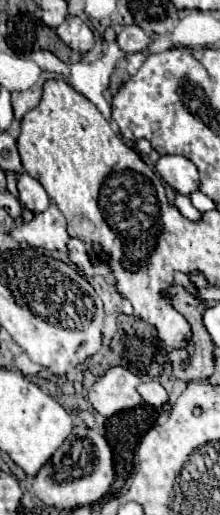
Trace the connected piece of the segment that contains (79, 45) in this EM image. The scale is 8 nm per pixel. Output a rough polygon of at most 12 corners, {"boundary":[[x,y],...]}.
{"boundary":[[68,16],[56,28],[60,40],[86,54],[94,34],[80,18]]}

